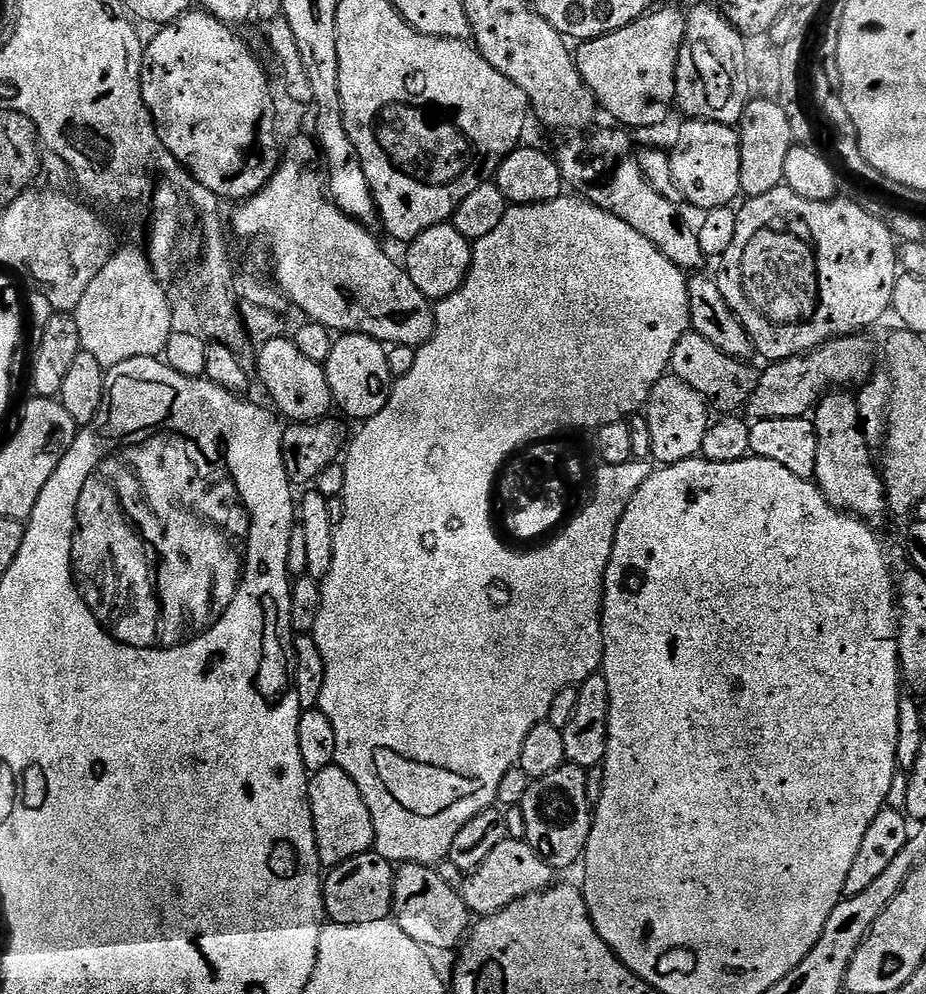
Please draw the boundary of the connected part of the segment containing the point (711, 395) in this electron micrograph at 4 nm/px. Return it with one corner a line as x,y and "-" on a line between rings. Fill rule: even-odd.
689,331
678,338
678,346
674,346
674,354
670,365
671,375
677,376
686,386
694,386
698,394
707,400
713,409
720,414
736,414
752,399
754,390
760,381
760,372
752,369
751,363
730,358
730,354
722,354
718,346
706,342
702,334

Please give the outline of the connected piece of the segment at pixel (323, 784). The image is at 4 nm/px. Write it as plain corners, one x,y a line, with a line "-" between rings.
333,766
311,773
308,781
308,801
314,818
316,849
321,865
335,866
363,852
373,851
376,842
374,822
358,786
354,786
354,778
350,778
346,770

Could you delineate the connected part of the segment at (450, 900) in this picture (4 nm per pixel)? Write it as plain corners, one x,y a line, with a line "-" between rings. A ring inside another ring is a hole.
402,864
395,874
391,919
426,949
437,948
440,952
459,949
470,931
470,913
459,891
446,886
435,867
426,864

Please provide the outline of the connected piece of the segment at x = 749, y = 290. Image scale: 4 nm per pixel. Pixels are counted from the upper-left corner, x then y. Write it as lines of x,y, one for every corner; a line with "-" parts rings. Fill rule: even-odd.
781,186
770,190
770,194
753,196
745,199
744,205
739,205
736,217
738,218
738,230
734,230
734,242
730,242
730,250
719,257
720,273
715,273
714,279
718,290
722,290
722,298
726,298
726,306
734,310
738,322
750,334
752,347
757,353
765,356
765,361
789,360
795,356
803,356
820,348
830,340
839,340
841,336
850,336
863,333
863,328
876,324
884,315
889,315
892,299
894,298
894,286
898,275
898,240
893,229
883,224
872,212
867,212
860,204
852,200
840,200
833,198
828,201
811,201
800,198
794,190

